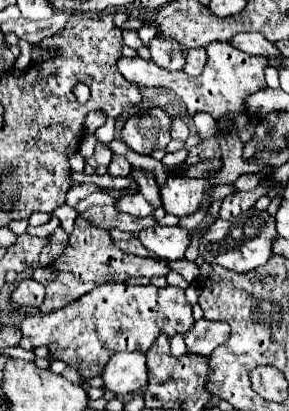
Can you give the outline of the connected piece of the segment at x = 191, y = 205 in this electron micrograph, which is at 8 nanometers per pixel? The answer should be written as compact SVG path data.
M222 169L222 173L208 177L208 179L188 179L188 177L170 177L162 187L162 205L166 213L172 213L176 217L188 217L200 209L200 201L204 197L204 191L208 185L226 185L228 181L234 181L238 175L232 171L228 173Z

